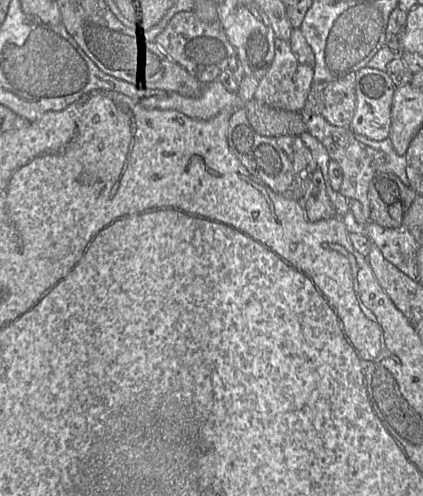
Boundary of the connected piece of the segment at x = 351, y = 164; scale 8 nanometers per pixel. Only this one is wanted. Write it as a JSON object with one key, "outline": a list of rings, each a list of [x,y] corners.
{"outline":[[[302,110],[300,113],[306,124],[306,131],[324,145],[330,159],[335,160],[342,168],[343,180],[339,192],[346,198],[358,200],[361,203],[365,218],[370,220],[369,183],[377,169],[383,165],[385,161],[384,153],[358,142],[350,127],[334,126],[323,116],[311,112]]]}

